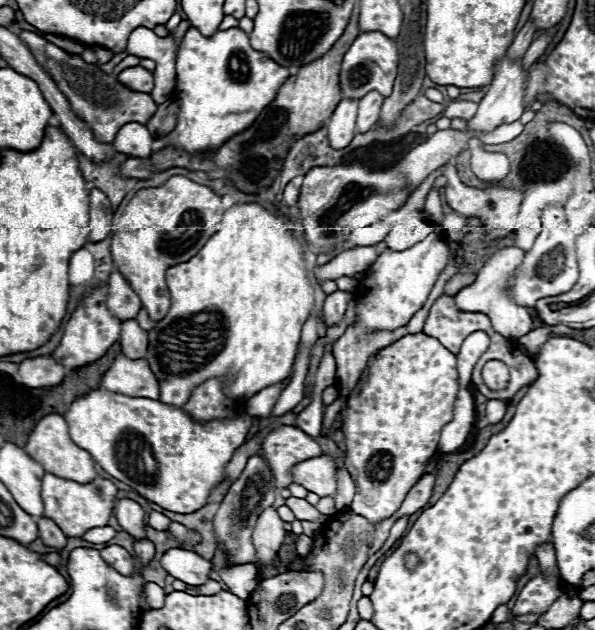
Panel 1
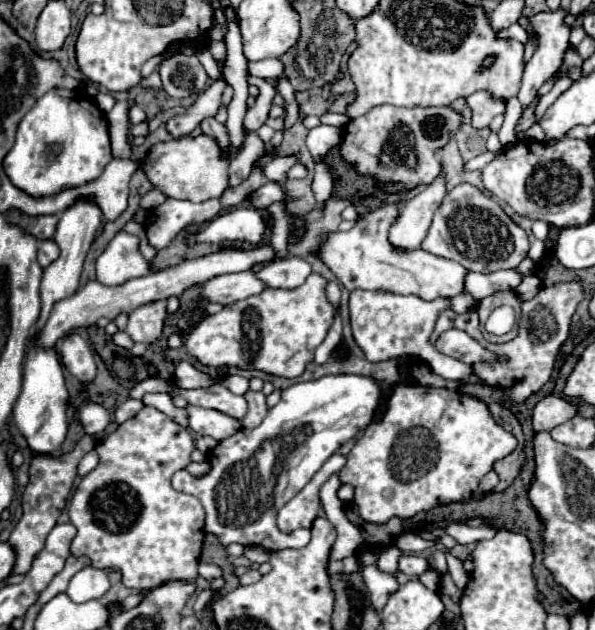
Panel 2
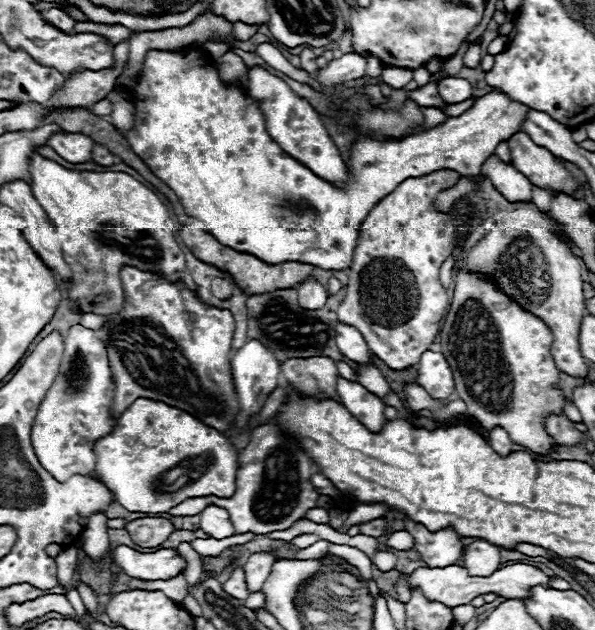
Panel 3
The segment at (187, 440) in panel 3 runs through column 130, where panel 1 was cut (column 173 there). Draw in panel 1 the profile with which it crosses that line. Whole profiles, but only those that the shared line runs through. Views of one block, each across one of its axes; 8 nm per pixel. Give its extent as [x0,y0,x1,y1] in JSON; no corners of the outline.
[64,388,252,514]

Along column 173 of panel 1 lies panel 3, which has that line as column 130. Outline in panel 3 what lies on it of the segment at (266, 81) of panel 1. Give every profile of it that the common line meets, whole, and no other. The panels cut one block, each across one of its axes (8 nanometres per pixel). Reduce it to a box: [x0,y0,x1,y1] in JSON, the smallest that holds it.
[124,50,530,270]

